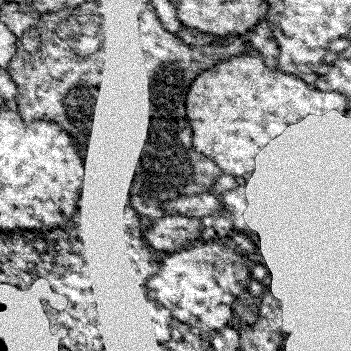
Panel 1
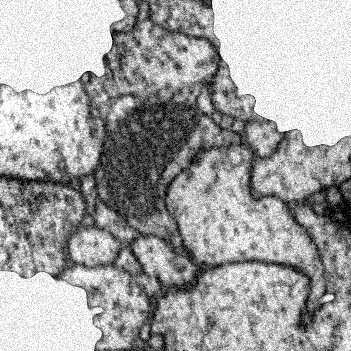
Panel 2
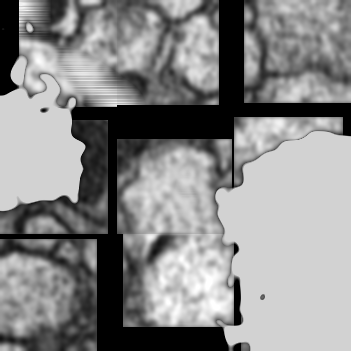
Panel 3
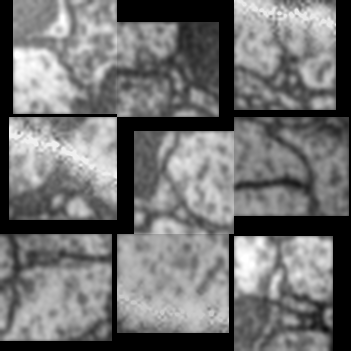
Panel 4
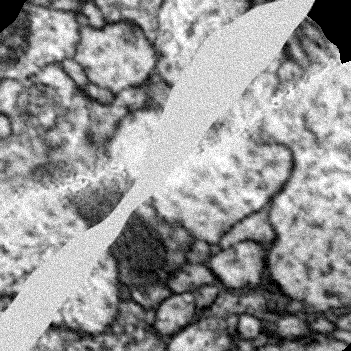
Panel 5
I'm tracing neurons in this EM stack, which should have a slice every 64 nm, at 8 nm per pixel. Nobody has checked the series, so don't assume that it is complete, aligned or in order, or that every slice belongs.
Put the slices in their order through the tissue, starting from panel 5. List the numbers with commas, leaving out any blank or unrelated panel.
5, 1, 3, 4, 2

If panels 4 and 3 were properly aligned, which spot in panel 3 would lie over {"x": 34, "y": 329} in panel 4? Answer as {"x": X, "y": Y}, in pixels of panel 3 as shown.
{"x": 248, "y": 150}

